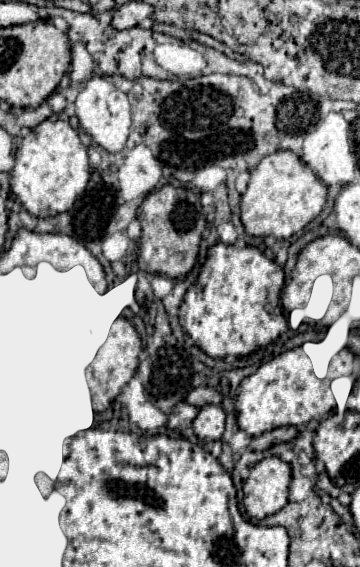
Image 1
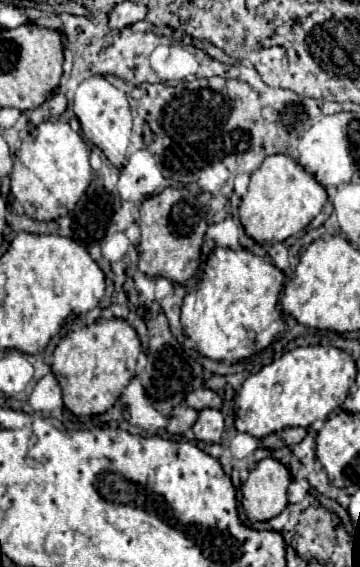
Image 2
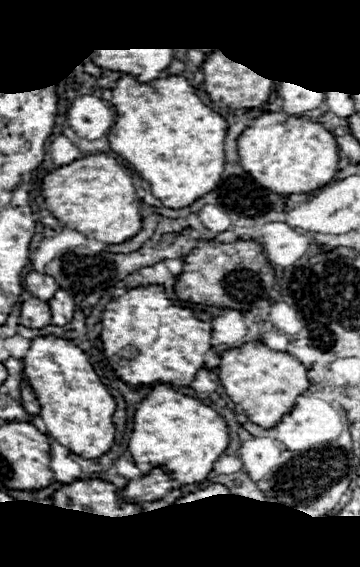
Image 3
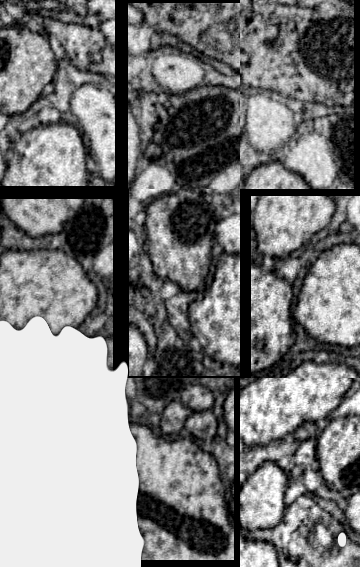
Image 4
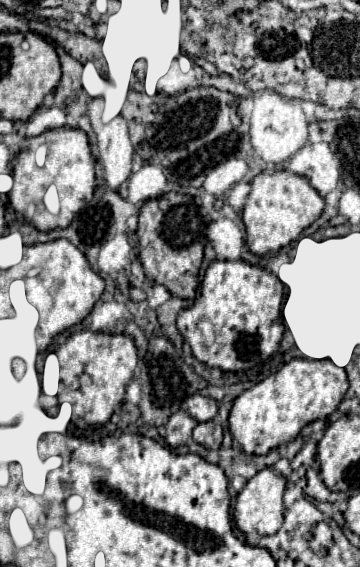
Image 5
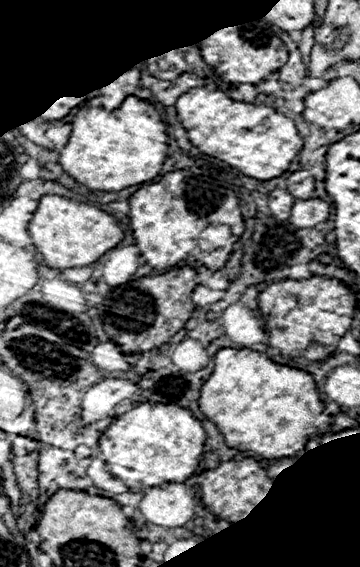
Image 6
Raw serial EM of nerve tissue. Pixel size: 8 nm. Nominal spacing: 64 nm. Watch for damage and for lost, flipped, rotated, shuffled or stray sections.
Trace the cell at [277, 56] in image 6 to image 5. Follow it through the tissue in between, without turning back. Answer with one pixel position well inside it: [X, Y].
[353, 451]

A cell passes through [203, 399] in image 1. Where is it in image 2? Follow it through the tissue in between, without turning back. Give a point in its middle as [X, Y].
[199, 400]

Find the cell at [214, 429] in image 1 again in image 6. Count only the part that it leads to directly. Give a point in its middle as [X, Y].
[301, 183]

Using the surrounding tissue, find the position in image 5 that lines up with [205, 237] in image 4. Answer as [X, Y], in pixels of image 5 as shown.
[197, 239]

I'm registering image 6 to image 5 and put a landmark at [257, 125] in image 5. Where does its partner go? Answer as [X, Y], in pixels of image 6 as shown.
[4, 294]

